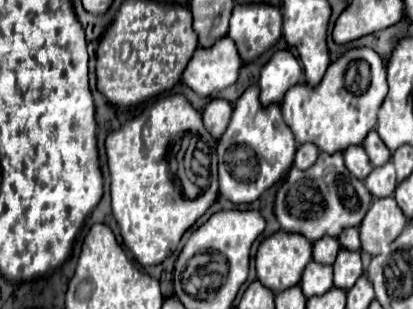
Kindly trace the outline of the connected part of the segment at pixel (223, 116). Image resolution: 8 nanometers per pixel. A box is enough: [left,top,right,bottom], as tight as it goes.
[202,99,232,139]

